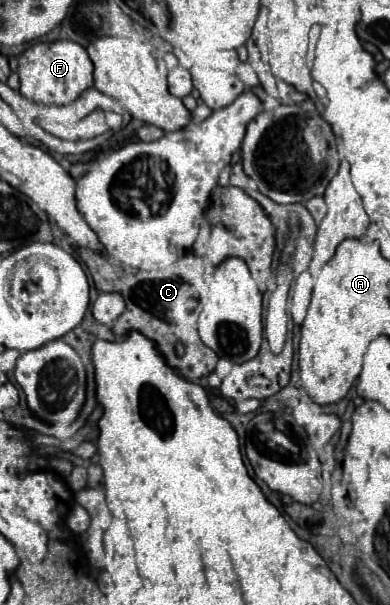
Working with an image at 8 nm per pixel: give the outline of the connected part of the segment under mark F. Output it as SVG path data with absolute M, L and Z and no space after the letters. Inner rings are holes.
M74 40L56 42L36 42L18 56L18 76L20 94L28 100L42 104L66 104L78 98L86 88L92 86L92 66L90 58Z

